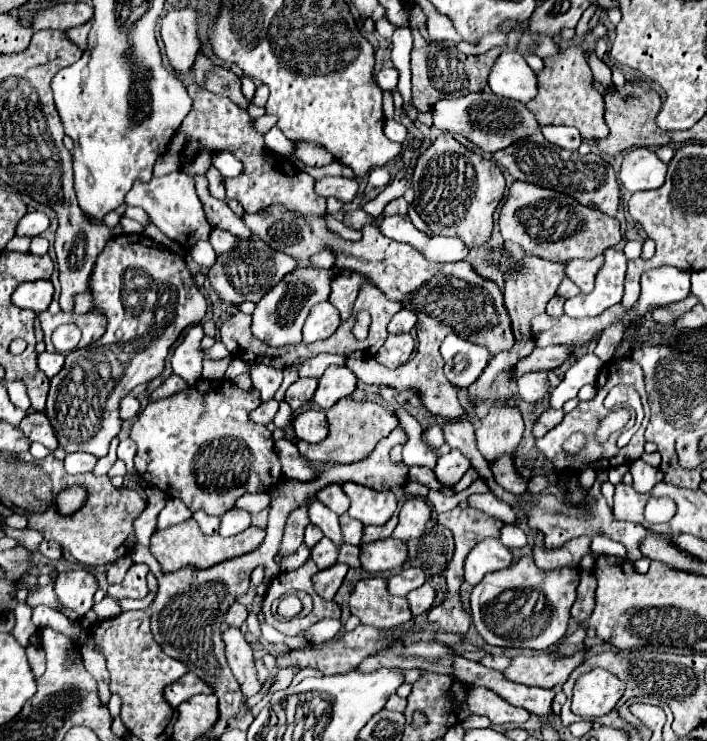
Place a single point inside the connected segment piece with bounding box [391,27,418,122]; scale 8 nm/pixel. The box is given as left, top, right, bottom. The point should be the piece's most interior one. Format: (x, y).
(402, 40)

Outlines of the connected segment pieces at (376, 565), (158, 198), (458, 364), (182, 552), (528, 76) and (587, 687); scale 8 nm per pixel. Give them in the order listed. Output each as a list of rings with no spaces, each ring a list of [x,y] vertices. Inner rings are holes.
[[[392,537],[384,539],[384,541],[374,541],[374,543],[362,545],[360,549],[362,549],[360,563],[362,563],[362,569],[368,573],[396,571],[408,559],[406,543],[392,539]]]
[[[172,171],[164,177],[152,177],[150,183],[136,183],[129,191],[124,201],[127,206],[142,207],[154,225],[174,243],[178,243],[182,249],[190,251],[198,241],[208,241],[212,225],[206,219],[204,207],[196,195],[194,179],[182,171]]]
[[[448,335],[440,347],[446,361],[444,373],[454,387],[470,387],[490,361],[490,353],[482,345],[474,345],[456,335]]]
[[[186,519],[174,527],[168,527],[168,529],[162,529],[162,531],[156,531],[152,535],[152,543],[150,543],[150,553],[156,557],[156,561],[162,565],[164,571],[176,571],[180,567],[186,567],[186,565],[194,565],[194,567],[200,567],[200,569],[208,569],[220,561],[226,561],[226,559],[234,559],[234,557],[240,557],[244,553],[250,553],[254,549],[260,547],[260,543],[264,541],[266,537],[266,531],[260,529],[260,527],[248,527],[246,531],[234,535],[234,537],[220,537],[220,535],[204,535],[200,529],[198,529],[198,523],[194,519]]]
[[[506,51],[494,63],[488,86],[494,95],[526,105],[532,97],[536,97],[536,73],[530,69],[522,53]]]
[[[592,669],[574,685],[572,711],[582,717],[600,717],[612,711],[622,697],[626,685],[604,669]]]

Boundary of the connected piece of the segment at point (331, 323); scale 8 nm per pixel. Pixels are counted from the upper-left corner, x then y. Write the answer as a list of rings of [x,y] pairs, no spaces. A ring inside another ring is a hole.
[[[330,301],[316,303],[304,323],[304,343],[326,339],[332,333],[336,333],[340,325],[342,325],[342,319]]]

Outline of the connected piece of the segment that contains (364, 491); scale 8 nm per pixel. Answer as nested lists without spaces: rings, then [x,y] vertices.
[[[344,483],[342,489],[352,501],[348,515],[364,525],[384,525],[398,507],[398,501],[390,489],[376,491],[356,483]]]

